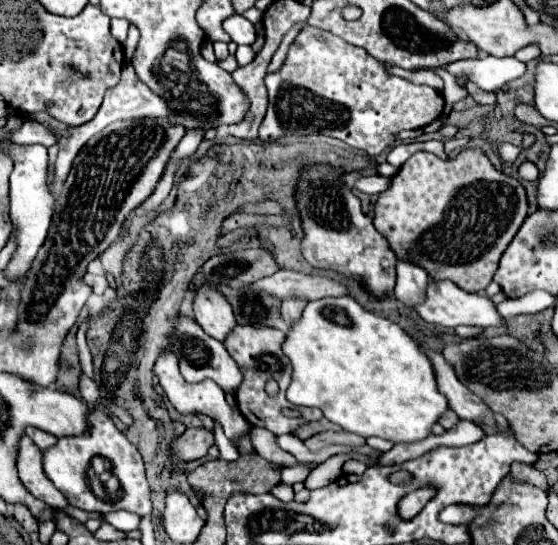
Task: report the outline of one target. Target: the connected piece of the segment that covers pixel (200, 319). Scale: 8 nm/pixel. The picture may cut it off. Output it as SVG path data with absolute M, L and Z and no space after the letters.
M197 288L193 300L193 312L197 324L219 342L225 342L225 336L229 336L229 330L233 330L237 324L231 304L215 288L209 290Z

